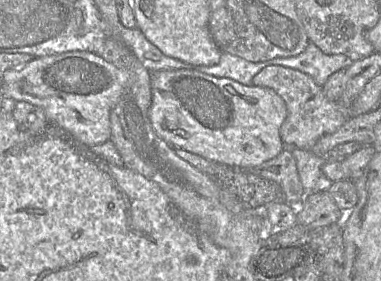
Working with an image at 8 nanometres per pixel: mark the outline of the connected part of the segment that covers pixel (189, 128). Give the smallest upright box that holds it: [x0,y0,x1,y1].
[150,69,287,169]

